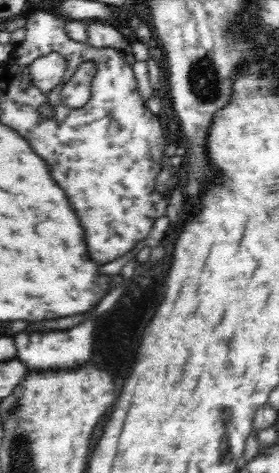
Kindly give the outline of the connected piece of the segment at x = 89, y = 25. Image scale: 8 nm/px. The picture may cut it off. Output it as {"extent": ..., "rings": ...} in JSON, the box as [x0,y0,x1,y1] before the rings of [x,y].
{"extent":[83,20,136,65],"rings":[[[83,20],[85,30],[87,30],[87,44],[93,48],[105,48],[115,46],[127,58],[129,65],[133,65],[136,60],[133,56],[129,41],[123,37],[121,31],[115,24],[102,23],[97,20]]]}

